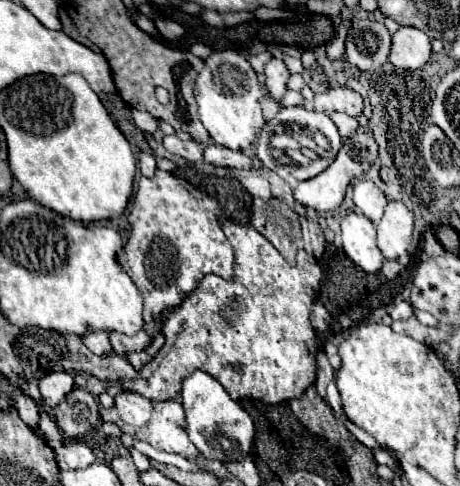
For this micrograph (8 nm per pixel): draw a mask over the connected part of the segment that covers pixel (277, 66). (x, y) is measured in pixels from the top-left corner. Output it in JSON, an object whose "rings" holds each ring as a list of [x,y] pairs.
{"rings":[[[273,58],[265,66],[265,90],[267,90],[267,96],[273,98],[275,102],[279,102],[287,92],[287,80],[289,80],[289,70],[285,68],[283,60]]]}

